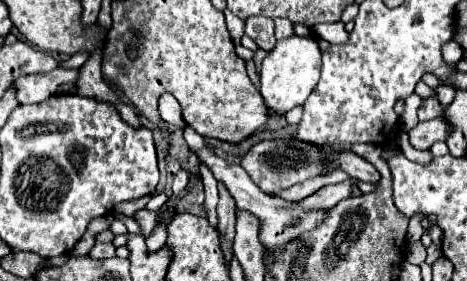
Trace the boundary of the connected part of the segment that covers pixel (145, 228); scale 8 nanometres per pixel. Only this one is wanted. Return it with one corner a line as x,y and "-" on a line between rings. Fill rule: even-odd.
142,208
142,210
138,210
138,212
134,214
134,220
136,220
136,224
140,226
140,234
142,234
144,238
148,238
148,236
154,232
154,228
160,224
160,210
152,212
152,210
148,210
148,208

